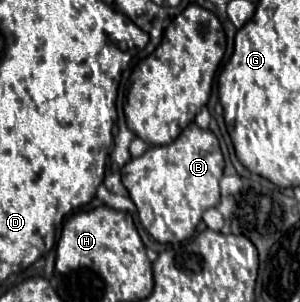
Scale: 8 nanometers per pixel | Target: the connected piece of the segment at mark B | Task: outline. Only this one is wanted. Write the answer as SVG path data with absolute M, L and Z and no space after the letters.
M193 122L169 146L153 146L143 156L131 158L121 170L121 180L123 180L125 188L129 190L131 200L137 206L143 228L157 242L173 244L173 242L183 242L183 240L191 238L197 224L201 222L203 212L207 208L213 208L219 204L219 180L223 176L223 168L225 168L225 162L223 162L223 154L221 154L215 134L211 134L211 130L201 130Z

